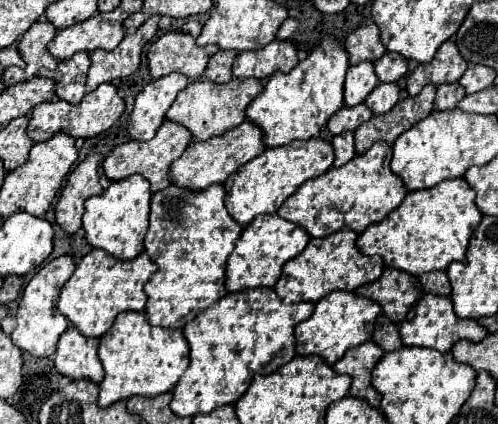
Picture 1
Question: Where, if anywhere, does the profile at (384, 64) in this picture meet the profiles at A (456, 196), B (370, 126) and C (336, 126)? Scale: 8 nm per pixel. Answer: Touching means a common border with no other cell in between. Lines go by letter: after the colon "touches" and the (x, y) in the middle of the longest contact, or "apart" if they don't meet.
A: apart
B: apart
C: apart

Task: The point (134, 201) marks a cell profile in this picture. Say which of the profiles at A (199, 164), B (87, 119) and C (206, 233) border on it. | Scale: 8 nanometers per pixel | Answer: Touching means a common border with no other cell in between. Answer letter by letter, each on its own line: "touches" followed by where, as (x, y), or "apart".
A: apart
B: apart
C: touches (148, 222)

